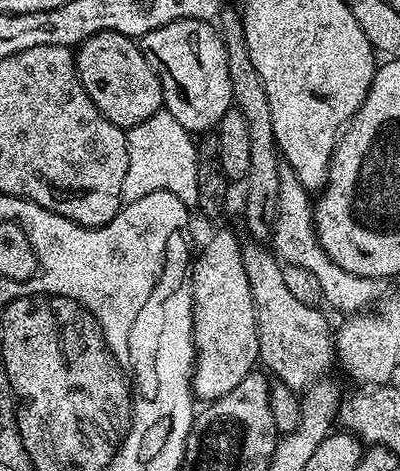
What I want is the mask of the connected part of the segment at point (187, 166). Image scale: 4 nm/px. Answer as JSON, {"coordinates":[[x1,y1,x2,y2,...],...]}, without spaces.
{"coordinates":[[167,110,156,111,147,121,128,128,127,141,127,177,123,177,122,200,126,204,136,199,145,199,147,193,165,191,172,198,183,201,186,208,197,205,197,145,194,136,171,117]]}

